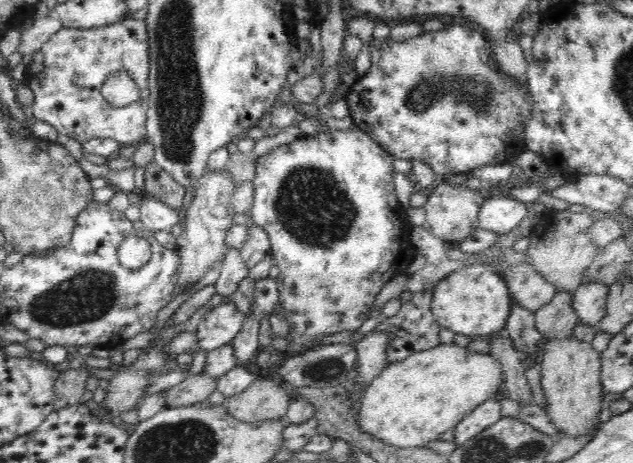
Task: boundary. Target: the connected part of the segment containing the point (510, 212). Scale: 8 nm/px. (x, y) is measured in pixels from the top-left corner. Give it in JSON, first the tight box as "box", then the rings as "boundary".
{"box":[478,197,528,234],"boundary":[[[490,197],[480,207],[478,226],[498,234],[506,234],[516,228],[528,212],[528,205],[512,197]]]}

